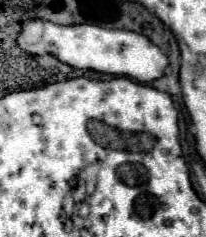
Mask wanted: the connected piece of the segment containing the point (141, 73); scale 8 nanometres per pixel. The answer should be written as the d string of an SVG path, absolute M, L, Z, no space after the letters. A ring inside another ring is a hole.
M29 20L23 24L23 32L19 34L17 42L29 54L53 54L55 58L73 68L127 76L137 82L157 80L169 66L167 56L147 36L131 30L109 30L95 24L57 26L43 20Z

